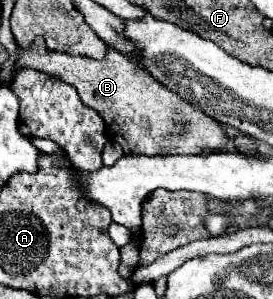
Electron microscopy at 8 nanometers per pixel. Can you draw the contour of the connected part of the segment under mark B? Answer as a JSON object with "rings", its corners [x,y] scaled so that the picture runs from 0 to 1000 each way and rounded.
{"rings":[[[132,130],[110,164],[66,164],[66,191],[81,224],[117,224],[154,244],[205,251],[234,278],[256,278],[286,304],[300,344],[359,371],[396,425],[403,465],[425,472],[462,518],[733,518],[755,498],[777,512],[864,505],[821,418],[711,365],[659,318],[637,318],[535,231],[425,164],[396,164],[388,191],[352,204],[330,191],[271,191],[249,177],[176,171],[161,130]]]}

